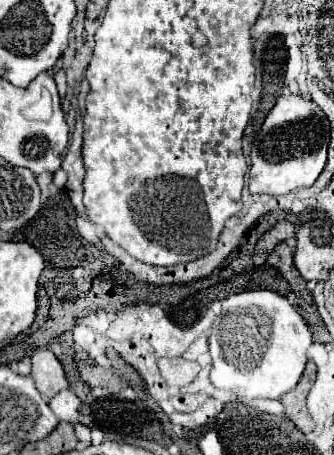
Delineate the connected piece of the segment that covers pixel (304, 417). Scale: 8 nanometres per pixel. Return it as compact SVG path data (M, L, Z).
M304 375L302 381L292 391L282 395L282 403L286 407L286 417L302 433L310 433L314 429L314 421L306 409L306 395L308 395L308 375Z

